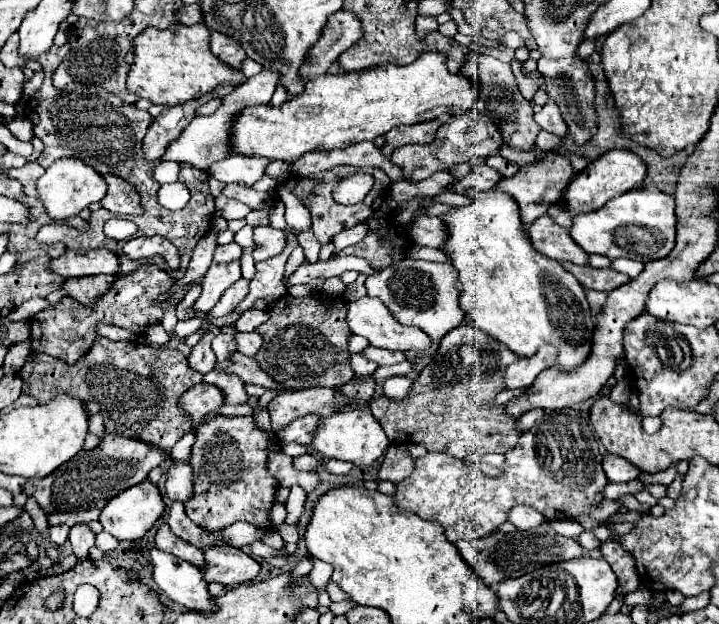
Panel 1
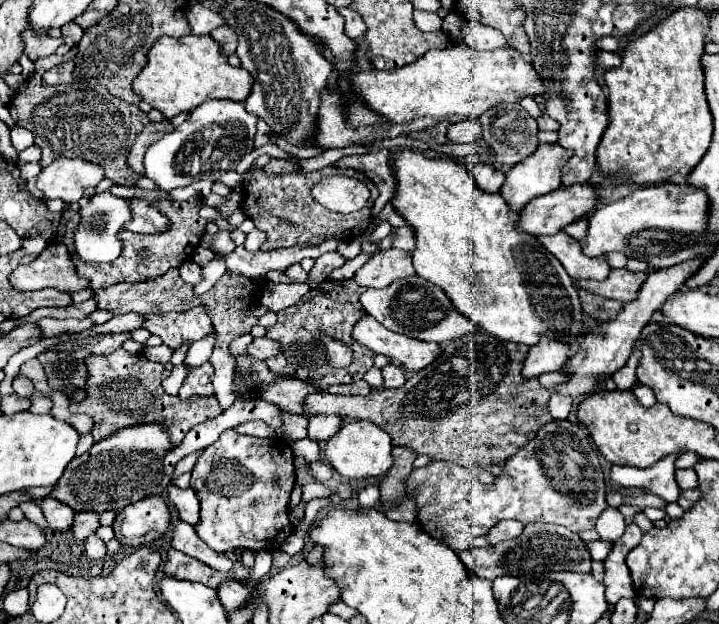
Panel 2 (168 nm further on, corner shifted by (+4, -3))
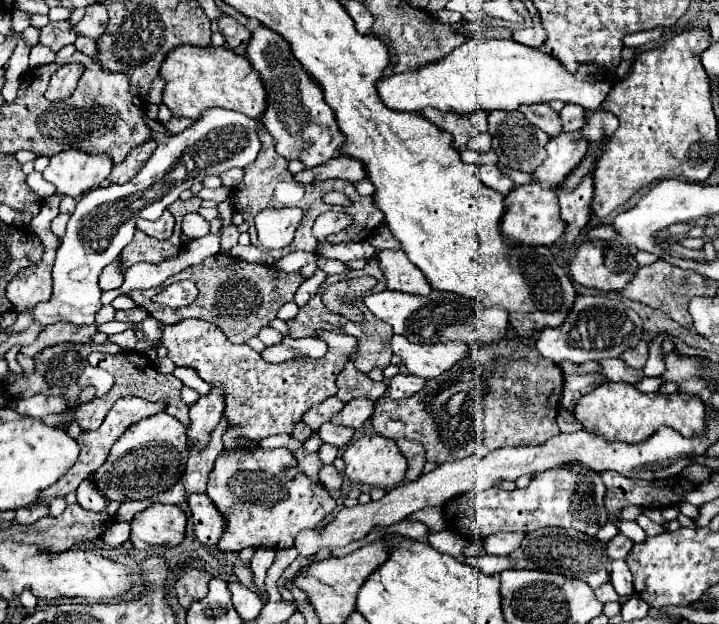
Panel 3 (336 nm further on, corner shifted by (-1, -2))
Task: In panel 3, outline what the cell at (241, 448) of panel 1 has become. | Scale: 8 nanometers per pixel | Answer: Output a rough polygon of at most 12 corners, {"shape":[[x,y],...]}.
{"shape":[[285,448],[221,452],[221,550],[291,548],[335,510]]}

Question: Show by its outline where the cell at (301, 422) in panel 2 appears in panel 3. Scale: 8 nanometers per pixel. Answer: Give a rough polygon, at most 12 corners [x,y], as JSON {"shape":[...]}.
{"shape":[[327,422],[319,428],[325,442],[345,448],[355,430]]}

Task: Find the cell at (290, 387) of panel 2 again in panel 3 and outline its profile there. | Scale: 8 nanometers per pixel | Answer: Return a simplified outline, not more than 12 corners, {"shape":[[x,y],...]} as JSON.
{"shape":[[339,398],[315,404],[303,422],[317,432],[345,404]]}

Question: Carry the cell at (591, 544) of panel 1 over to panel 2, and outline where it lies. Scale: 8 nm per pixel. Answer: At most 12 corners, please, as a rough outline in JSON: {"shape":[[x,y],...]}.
{"shape":[[610,541],[586,543],[594,561],[604,561],[608,557]]}

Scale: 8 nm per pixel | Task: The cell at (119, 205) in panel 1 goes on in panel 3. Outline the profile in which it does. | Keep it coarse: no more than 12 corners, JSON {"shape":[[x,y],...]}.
{"shape":[[169,210],[155,222],[137,220],[137,228],[157,240],[171,238],[175,218]]}

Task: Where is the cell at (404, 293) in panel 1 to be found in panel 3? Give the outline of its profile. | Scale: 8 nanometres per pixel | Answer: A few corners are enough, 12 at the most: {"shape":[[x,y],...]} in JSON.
{"shape":[[433,290],[363,304],[415,344],[505,338],[503,308]]}

